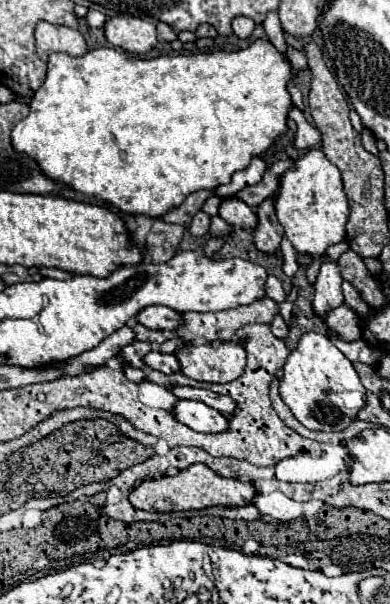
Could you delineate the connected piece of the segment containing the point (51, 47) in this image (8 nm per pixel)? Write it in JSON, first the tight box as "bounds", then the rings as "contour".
{"bounds":[36,22,86,62],"contour":[[[38,22],[36,26],[36,52],[46,62],[50,52],[64,52],[70,56],[86,54],[86,40],[84,36],[66,26],[56,26],[50,22]]]}

